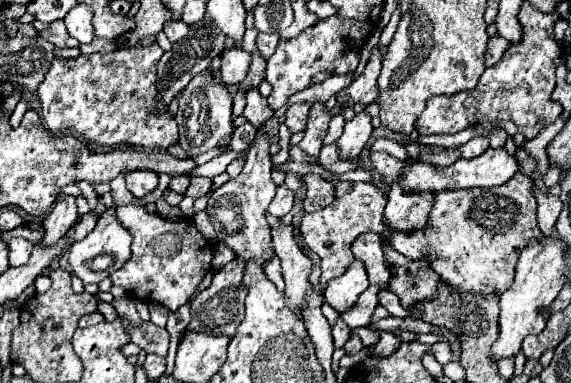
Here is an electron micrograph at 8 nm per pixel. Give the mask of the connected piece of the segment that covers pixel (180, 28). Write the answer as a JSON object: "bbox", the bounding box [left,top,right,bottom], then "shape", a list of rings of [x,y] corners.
{"bbox":[164,21,190,43],"shape":[[[166,21],[166,23],[164,23],[164,33],[168,35],[168,39],[170,39],[172,43],[180,41],[182,37],[186,37],[188,29],[190,29],[190,27],[188,27],[186,23],[182,23],[182,21]]]}

